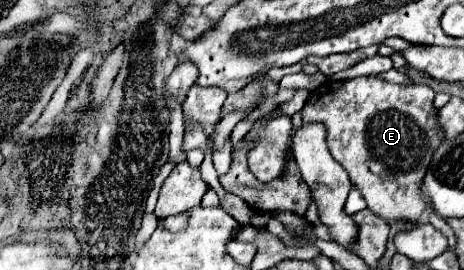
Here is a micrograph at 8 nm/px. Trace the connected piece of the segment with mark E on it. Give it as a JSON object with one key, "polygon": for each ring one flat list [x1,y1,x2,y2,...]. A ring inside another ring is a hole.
{"polygon":[[356,77,348,81,328,81,312,91,302,109,302,123,322,123,326,127,326,143,332,157,348,171,352,183,362,191,368,209,388,219,388,223,404,221,420,225,420,215,426,209,426,201,420,197,422,177,432,161,434,151,444,141,444,133,438,127,436,109,432,105,434,91,428,85,396,85,376,77]]}

